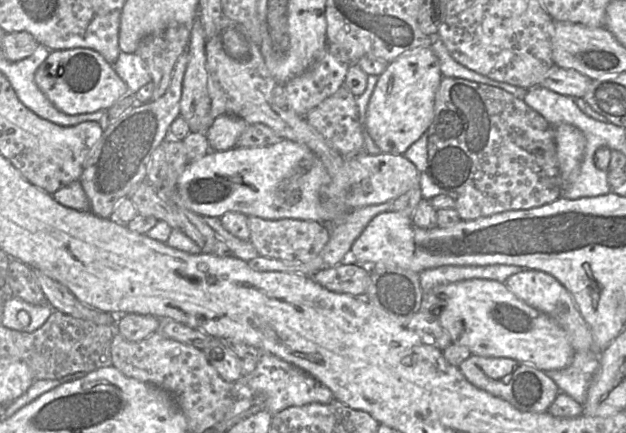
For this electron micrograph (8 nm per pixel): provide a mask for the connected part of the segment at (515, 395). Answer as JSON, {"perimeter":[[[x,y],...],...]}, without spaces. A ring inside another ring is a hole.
{"perimeter":[[[471,354],[458,366],[458,369],[472,385],[507,401],[520,411],[547,412],[558,393],[561,392],[544,371],[510,358]]]}

